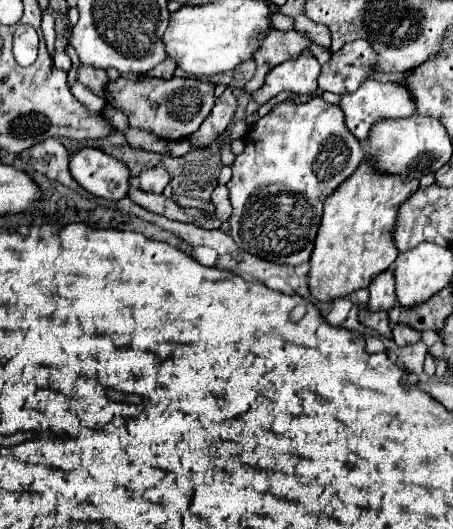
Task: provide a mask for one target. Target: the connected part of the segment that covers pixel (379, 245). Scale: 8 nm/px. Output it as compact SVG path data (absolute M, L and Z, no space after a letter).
M362 162L354 176L330 196L310 256L308 286L316 300L332 302L336 298L346 298L358 288L368 288L380 272L390 268L398 256L392 240L398 206L402 206L416 188L416 184L400 176L380 176L370 162Z

